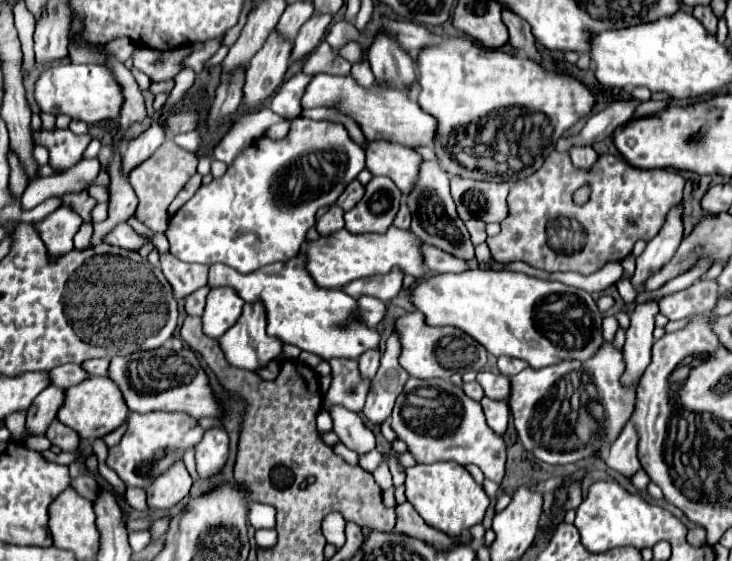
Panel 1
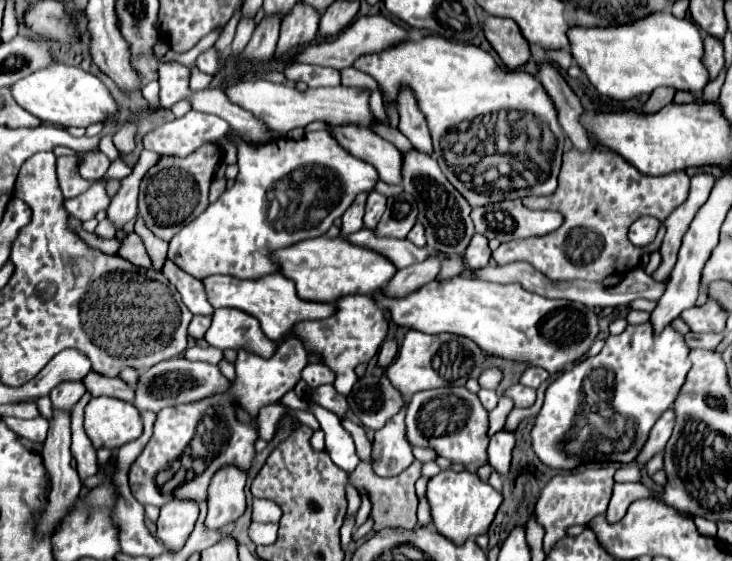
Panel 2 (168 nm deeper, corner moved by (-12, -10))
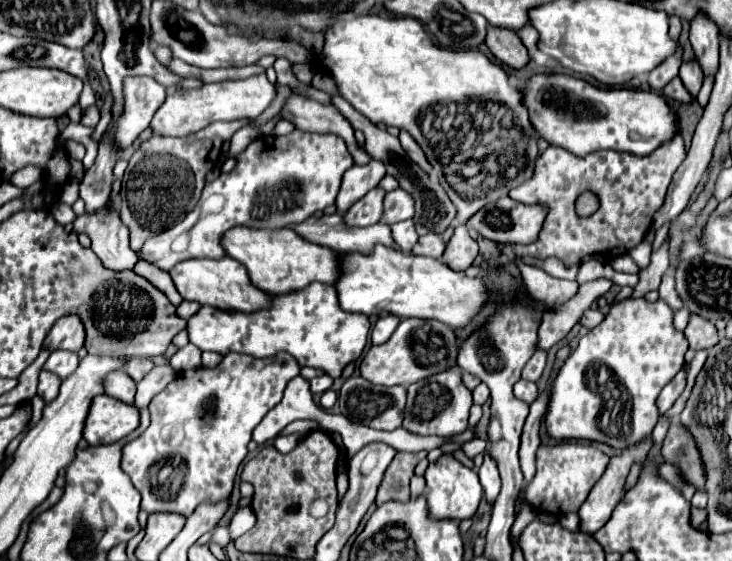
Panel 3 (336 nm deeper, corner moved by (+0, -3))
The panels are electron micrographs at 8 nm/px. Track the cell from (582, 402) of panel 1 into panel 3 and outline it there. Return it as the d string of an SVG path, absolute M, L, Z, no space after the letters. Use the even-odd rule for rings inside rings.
M624 299L612 305L606 319L578 341L576 351L572 351L552 381L548 415L544 415L548 437L556 441L598 441L618 451L628 449L628 445L636 445L636 441L644 441L660 417L656 409L656 397L660 395L662 387L668 385L668 381L672 381L672 377L682 369L686 351L688 341L682 331L674 329L672 309L664 299L654 303L648 303L646 299Z

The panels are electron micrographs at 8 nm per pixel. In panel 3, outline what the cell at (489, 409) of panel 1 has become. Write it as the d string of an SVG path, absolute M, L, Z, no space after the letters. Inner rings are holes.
M484 451L484 463L482 463L478 475L480 475L480 483L484 487L484 497L492 503L496 499L496 495L500 493L500 473L498 473L496 461L486 451Z

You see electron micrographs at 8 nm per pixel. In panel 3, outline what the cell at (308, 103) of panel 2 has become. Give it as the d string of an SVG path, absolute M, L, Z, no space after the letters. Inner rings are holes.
M266 73L252 75L242 81L206 83L196 91L168 93L164 105L156 111L152 119L152 129L156 135L162 135L162 137L184 137L188 133L194 133L210 125L212 121L236 121L236 119L254 121L270 107L274 97L276 97L276 85L272 85L266 79Z

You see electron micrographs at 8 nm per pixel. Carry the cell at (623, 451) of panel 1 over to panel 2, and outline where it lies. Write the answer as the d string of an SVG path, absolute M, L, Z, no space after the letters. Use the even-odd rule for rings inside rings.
M668 408L668 410L660 416L660 420L654 424L654 428L652 428L652 432L650 432L650 438L648 438L648 444L644 446L644 452L640 452L640 456L636 458L638 464L646 464L656 452L664 450L670 434L672 434L674 422L676 422L674 418L676 418L676 416L674 416L674 410L672 410L672 408Z

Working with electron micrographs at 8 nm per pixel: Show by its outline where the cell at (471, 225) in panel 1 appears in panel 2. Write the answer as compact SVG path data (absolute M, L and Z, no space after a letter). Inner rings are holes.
M474 234L466 252L464 252L464 260L466 264L474 270L478 268L484 268L490 260L490 248L488 248L488 238L486 236L480 236L480 234Z

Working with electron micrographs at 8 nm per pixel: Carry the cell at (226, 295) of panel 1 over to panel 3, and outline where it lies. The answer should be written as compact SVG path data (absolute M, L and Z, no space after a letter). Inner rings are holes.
M312 283L290 295L276 295L272 299L272 307L264 311L238 313L204 305L188 319L190 343L194 343L200 351L214 351L220 355L236 351L252 357L270 357L286 351L302 367L308 365L322 369L334 379L340 377L342 369L350 361L356 361L362 355L368 331L368 317L362 313L342 311L334 285L324 283Z

